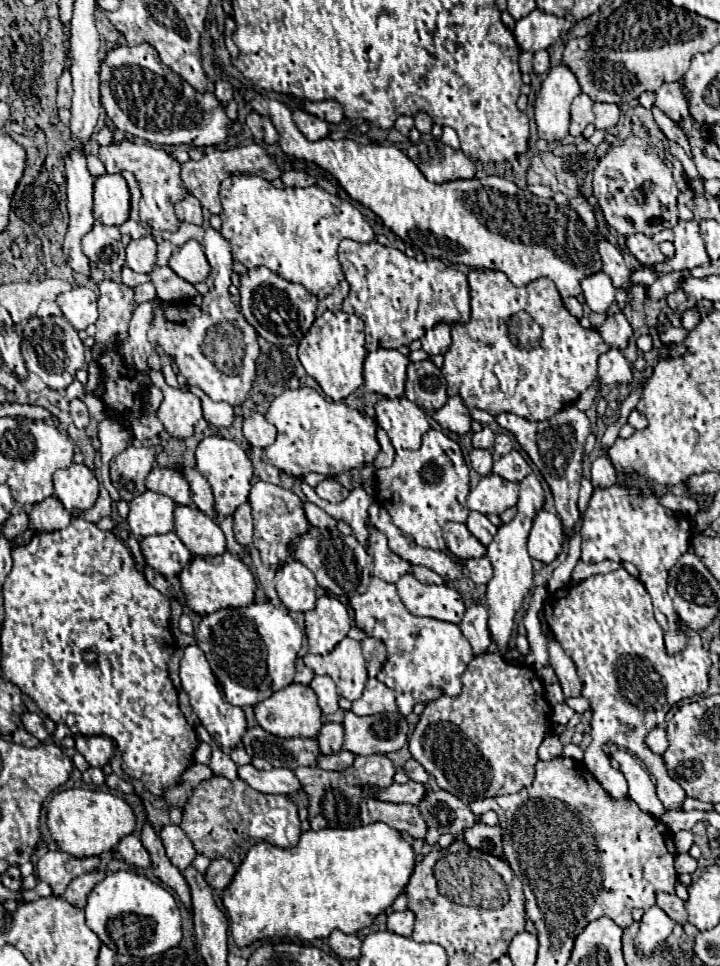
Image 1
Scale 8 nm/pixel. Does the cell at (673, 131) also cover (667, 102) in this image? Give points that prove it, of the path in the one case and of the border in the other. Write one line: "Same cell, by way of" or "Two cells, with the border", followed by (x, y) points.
Two cells, with the border (654, 106), (660, 108), (660, 110), (662, 110), (662, 112), (664, 112), (664, 114), (666, 114), (668, 118), (670, 118), (670, 120), (682, 124)

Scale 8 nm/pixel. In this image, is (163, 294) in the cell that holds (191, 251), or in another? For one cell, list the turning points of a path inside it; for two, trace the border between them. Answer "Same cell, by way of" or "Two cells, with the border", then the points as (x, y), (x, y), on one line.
Two cells, with the border (168, 265), (180, 278), (194, 285)

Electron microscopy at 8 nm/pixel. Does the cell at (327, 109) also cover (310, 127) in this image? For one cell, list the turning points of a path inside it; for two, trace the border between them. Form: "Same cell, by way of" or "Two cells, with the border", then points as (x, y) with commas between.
Two cells, with the border (303, 109), (306, 112), (308, 112), (308, 114), (313, 114), (314, 116), (317, 116), (318, 118), (321, 118), (322, 120), (329, 122), (331, 125)

